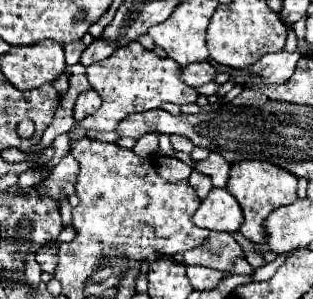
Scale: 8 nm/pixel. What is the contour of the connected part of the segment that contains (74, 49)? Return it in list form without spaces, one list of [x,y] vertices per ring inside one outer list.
[[[78,41],[78,43],[68,43],[68,45],[64,45],[64,51],[66,51],[66,63],[68,63],[68,65],[74,65],[74,63],[78,63],[80,53],[84,51],[84,43],[82,43],[82,41]]]

